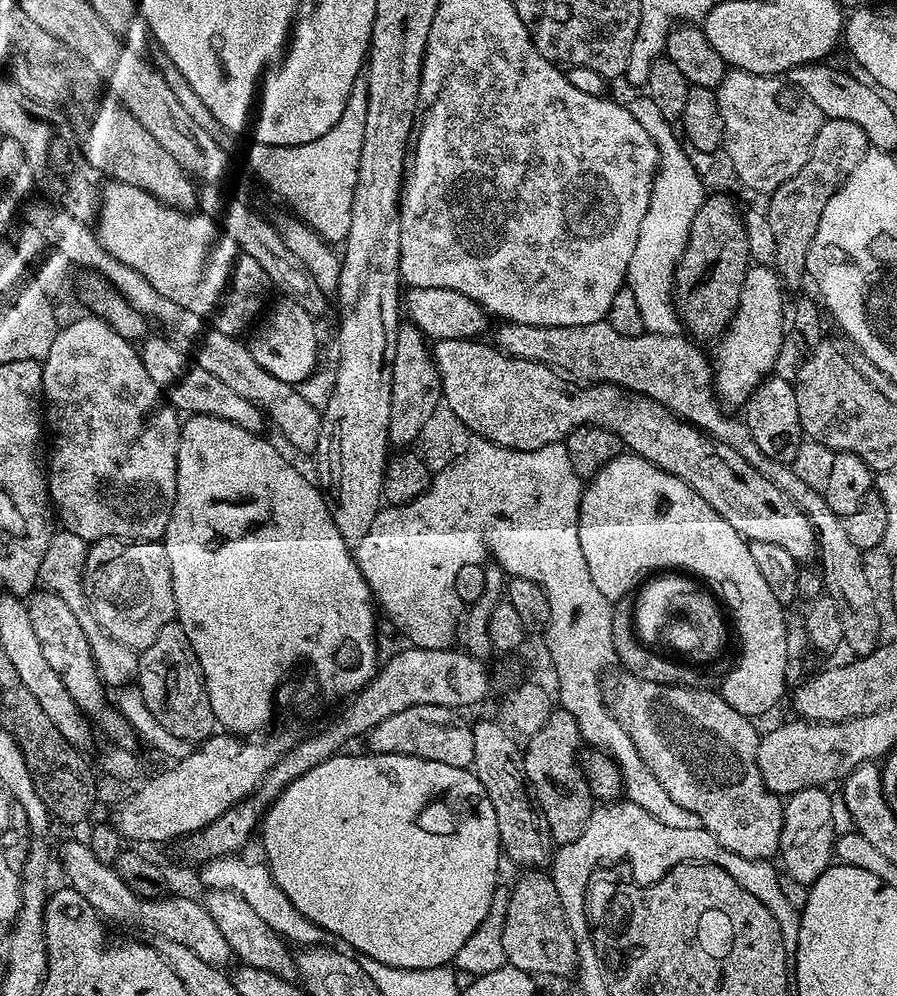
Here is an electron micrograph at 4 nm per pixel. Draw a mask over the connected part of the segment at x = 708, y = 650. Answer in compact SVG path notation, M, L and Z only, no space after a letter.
M676 570L653 575L639 585L632 605L632 620L636 624L636 635L646 647L657 652L659 656L668 656L671 660L680 661L681 664L708 666L711 660L718 659L728 648L730 620L724 605L707 584Z

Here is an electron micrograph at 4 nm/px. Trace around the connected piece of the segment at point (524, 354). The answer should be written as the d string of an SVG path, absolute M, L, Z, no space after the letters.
M604 320L590 322L590 326L530 326L507 322L499 326L500 333L494 344L506 355L547 364L576 382L616 384L638 396L650 398L670 409L673 416L679 416L715 440L738 450L738 454L742 454L742 458L746 458L746 462L750 462L750 466L754 466L770 482L778 480L781 461L771 460L758 450L743 419L736 417L735 420L724 413L727 411L714 391L713 367L687 335L667 336L646 330L640 336L626 338L626 334L618 334L618 330Z

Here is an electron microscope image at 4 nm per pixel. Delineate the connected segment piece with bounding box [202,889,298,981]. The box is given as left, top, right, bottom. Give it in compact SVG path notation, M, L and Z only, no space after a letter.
M211 889L207 895L209 896L203 897L203 906L210 917L214 918L218 931L226 937L226 942L230 942L233 957L237 961L240 960L241 965L266 970L283 980L297 979L296 957L293 950L284 945L284 940L280 937L283 935L277 929L268 926L245 898L228 889Z

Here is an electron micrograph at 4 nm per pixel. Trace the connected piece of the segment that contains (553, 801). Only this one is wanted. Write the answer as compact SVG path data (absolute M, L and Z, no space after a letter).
M558 706L552 710L542 730L527 739L523 749L527 777L546 815L551 838L557 847L569 845L586 830L594 807L594 797L584 777L578 754L578 748L582 745L578 722L569 711Z

